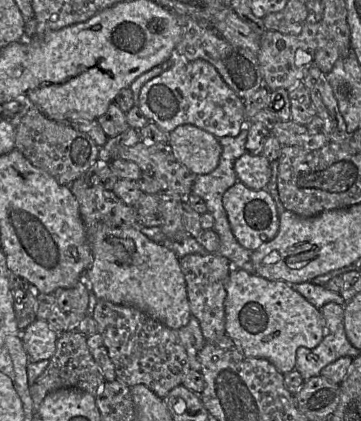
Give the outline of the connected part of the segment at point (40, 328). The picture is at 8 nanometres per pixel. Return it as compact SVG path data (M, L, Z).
M36 319L21 332L24 350L31 362L50 360L57 346L57 333L46 320Z

